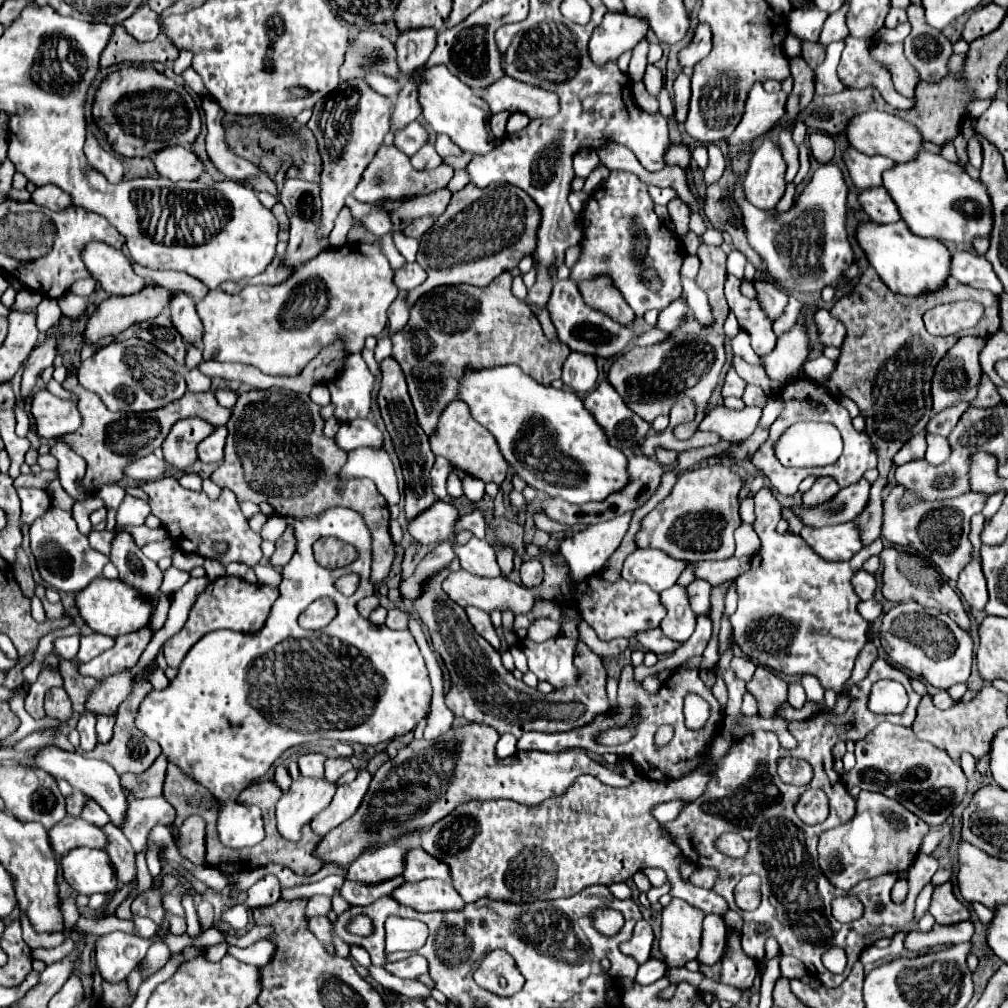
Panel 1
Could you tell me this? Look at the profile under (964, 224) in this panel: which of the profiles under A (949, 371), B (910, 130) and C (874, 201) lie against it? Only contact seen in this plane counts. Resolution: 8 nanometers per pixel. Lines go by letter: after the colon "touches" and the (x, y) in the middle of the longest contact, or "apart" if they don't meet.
A: apart
B: touches (911, 160)
C: touches (893, 200)

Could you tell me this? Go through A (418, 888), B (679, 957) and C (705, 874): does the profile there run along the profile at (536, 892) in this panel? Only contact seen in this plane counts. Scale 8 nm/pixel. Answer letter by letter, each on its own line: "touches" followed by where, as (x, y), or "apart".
A: touches (458, 892)
B: touches (690, 903)
C: touches (699, 886)

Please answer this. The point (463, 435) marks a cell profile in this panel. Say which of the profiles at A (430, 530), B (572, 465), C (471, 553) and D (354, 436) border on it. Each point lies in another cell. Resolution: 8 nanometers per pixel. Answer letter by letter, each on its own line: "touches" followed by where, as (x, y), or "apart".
A: apart
B: touches (487, 429)
C: apart
D: apart

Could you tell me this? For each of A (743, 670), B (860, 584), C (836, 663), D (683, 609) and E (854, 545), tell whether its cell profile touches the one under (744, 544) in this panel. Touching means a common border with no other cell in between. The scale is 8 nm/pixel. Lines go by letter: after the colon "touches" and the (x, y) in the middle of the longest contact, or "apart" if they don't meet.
A: apart
B: apart
C: touches (759, 537)
D: apart
E: apart

